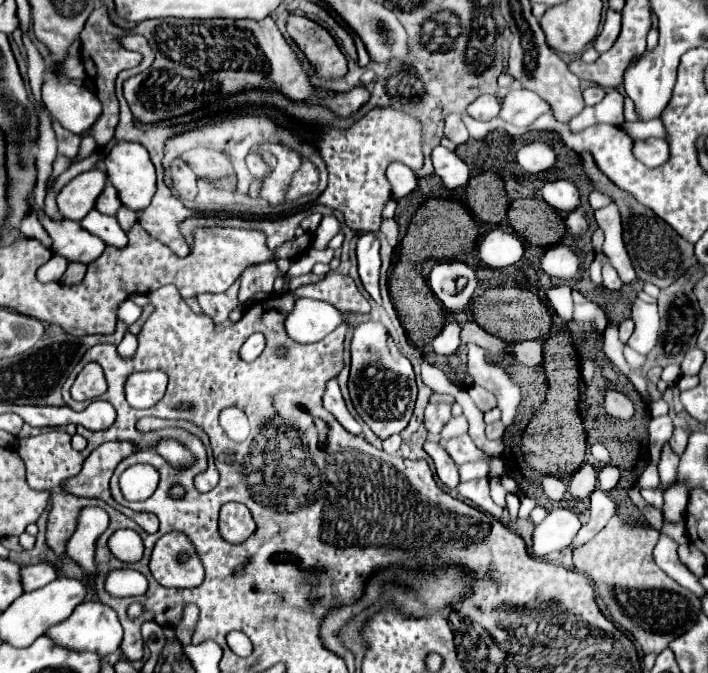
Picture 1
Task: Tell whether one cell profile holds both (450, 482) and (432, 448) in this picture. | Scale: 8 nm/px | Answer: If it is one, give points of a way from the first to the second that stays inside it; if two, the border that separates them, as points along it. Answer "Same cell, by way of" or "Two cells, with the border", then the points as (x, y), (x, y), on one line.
Same cell, by way of (439, 465)

